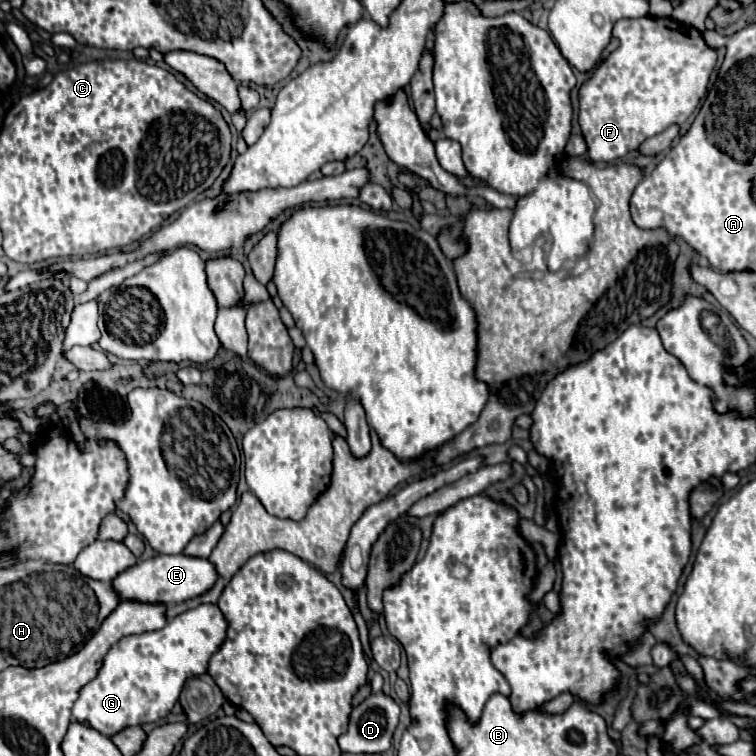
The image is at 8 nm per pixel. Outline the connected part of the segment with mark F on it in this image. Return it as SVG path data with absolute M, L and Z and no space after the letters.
M622 19L614 25L614 37L620 39L620 47L602 61L590 81L580 89L580 129L588 145L588 157L596 163L620 159L666 127L674 123L682 125L704 97L710 73L716 65L716 51L706 45L702 33L676 21L674 29L668 29L662 19Z

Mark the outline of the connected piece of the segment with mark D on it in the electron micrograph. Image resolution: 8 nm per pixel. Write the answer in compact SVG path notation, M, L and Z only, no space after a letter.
M384 691L370 695L358 707L352 709L350 727L338 739L342 751L348 751L348 753L384 753L388 751L392 745L394 729L398 725L398 717L400 717L400 707L390 695L386 695Z

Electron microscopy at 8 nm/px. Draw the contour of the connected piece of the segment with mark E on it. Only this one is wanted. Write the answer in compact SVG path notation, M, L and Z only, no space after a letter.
M184 553L180 555L156 555L152 559L140 561L134 567L126 569L120 573L112 585L118 591L120 597L126 599L138 599L138 601L158 601L158 603L178 603L186 599L194 599L202 593L206 593L214 583L218 575L214 571L214 563L210 559L198 559L198 557L188 557Z

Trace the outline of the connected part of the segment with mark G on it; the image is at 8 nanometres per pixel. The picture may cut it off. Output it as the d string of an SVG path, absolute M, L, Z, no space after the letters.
M198 605L166 623L160 631L122 637L102 659L98 675L78 691L72 717L112 737L130 725L156 723L178 701L186 679L206 673L210 657L226 639L228 623L218 605Z

